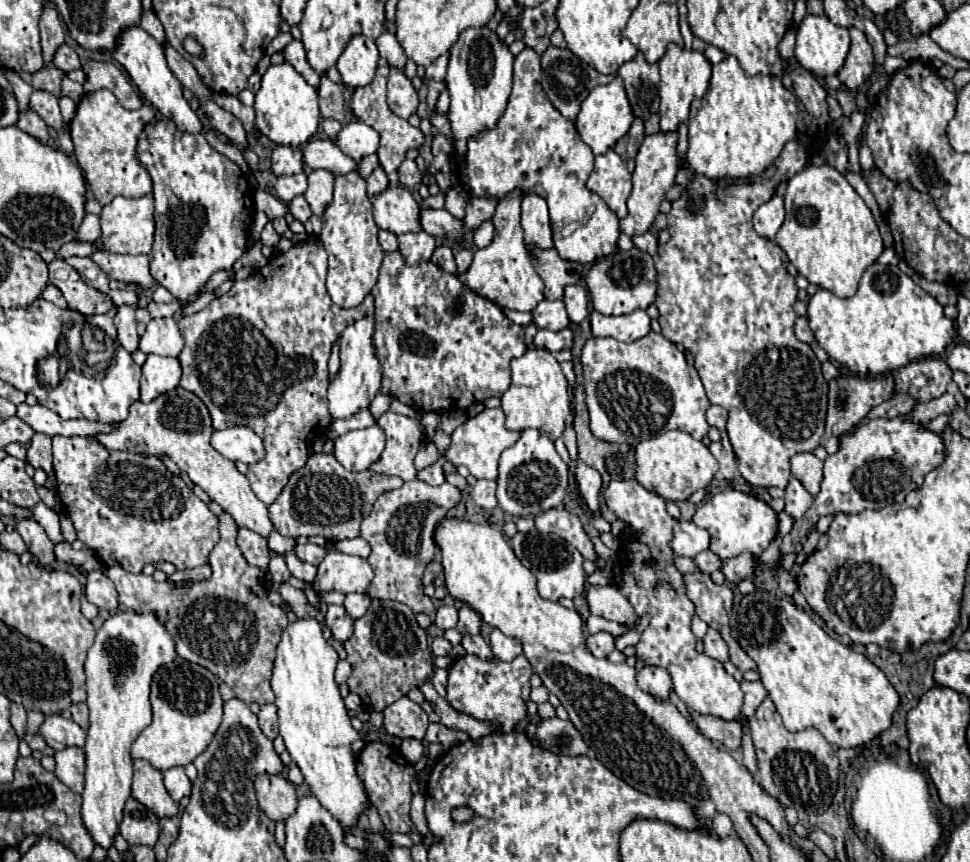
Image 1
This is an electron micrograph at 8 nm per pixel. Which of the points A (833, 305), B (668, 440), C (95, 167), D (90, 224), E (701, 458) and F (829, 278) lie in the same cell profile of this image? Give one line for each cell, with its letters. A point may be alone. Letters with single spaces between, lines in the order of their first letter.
A
B E
C
D
F

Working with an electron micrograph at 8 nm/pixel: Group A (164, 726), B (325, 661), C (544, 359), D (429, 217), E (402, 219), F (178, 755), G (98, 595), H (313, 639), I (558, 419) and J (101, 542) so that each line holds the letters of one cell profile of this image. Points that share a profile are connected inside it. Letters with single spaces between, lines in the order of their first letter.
A F
B H
C I
D
E
G
J

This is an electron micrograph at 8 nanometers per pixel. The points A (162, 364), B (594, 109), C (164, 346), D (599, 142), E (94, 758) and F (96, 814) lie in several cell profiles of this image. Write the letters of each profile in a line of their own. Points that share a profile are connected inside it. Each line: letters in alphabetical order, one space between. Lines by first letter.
A
B D
C
E F

